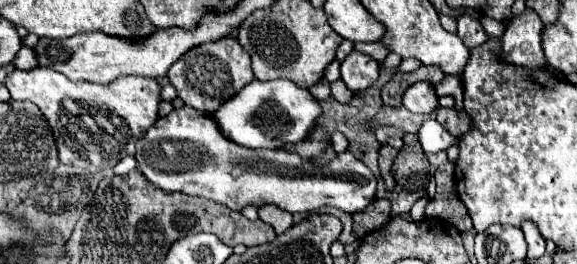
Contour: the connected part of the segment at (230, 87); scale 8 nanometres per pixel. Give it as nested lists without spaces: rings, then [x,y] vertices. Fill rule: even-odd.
[[[228,36],[216,42],[200,44],[198,48],[190,48],[170,66],[166,76],[168,82],[176,88],[178,98],[182,98],[186,106],[208,114],[214,114],[226,100],[238,94],[254,78],[250,68],[250,56],[234,38]]]

